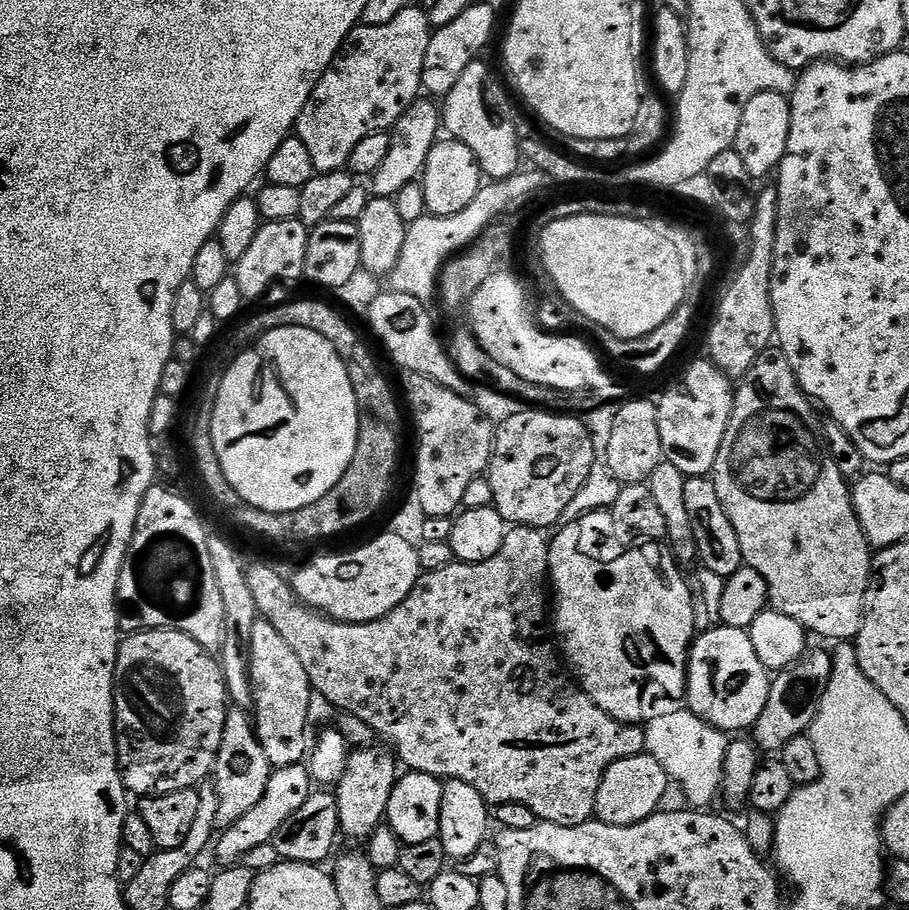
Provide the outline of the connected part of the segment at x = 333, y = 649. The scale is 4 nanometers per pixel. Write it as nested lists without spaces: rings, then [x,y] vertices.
[[[509,527],[504,534],[502,550],[498,550],[494,558],[486,558],[486,562],[477,564],[453,562],[442,570],[425,572],[414,586],[414,590],[410,590],[405,600],[394,610],[390,610],[388,616],[361,624],[344,624],[341,620],[332,620],[325,613],[308,607],[296,597],[291,583],[287,579],[283,580],[268,564],[251,565],[249,563],[246,571],[250,582],[250,594],[254,594],[257,613],[263,620],[270,622],[270,626],[274,626],[274,630],[278,630],[278,634],[282,634],[283,640],[290,645],[290,650],[294,650],[295,657],[302,662],[302,667],[306,670],[312,690],[321,693],[341,713],[360,718],[367,726],[373,728],[381,741],[389,740],[384,742],[391,745],[399,763],[405,769],[425,772],[444,780],[466,782],[466,786],[474,786],[474,790],[478,790],[478,794],[482,794],[482,798],[492,806],[506,802],[518,802],[522,806],[530,806],[530,810],[534,810],[536,819],[540,822],[558,826],[582,826],[593,819],[598,786],[602,786],[602,778],[606,770],[610,770],[610,766],[622,758],[639,756],[645,751],[644,728],[638,724],[623,724],[621,720],[615,720],[610,714],[606,714],[606,710],[599,708],[566,671],[561,653],[549,632],[549,543],[549,537],[541,529]]]

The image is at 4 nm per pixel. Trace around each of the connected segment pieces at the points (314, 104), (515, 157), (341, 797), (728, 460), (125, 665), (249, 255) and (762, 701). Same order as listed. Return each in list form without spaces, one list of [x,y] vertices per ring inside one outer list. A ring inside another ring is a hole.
[[[420,6],[402,10],[402,14],[394,14],[394,18],[390,18],[390,22],[385,24],[364,24],[352,29],[339,54],[332,59],[332,66],[324,71],[322,78],[316,83],[316,89],[312,92],[312,98],[306,102],[302,114],[296,119],[294,135],[302,142],[306,142],[306,151],[310,153],[310,159],[314,162],[317,172],[341,171],[347,165],[350,154],[354,154],[354,146],[358,146],[358,142],[362,142],[362,138],[366,138],[375,132],[388,132],[396,125],[398,118],[402,118],[402,114],[406,114],[406,110],[418,99],[422,92],[420,87],[422,70],[426,62],[426,50],[430,46],[430,38],[433,31],[432,23],[428,21],[423,7]]]
[[[484,62],[466,66],[454,90],[443,97],[442,128],[451,139],[462,142],[462,146],[470,146],[481,173],[489,181],[510,178],[521,171],[521,133],[516,133],[516,120],[512,117],[512,108],[508,105],[503,86],[496,81],[495,74]]]
[[[384,746],[361,747],[353,751],[339,784],[334,788],[341,833],[352,840],[367,841],[377,826],[385,823],[388,814],[390,794],[398,779],[398,760],[387,747],[382,747]]]
[[[763,352],[735,389],[726,438],[722,438],[722,450],[718,450],[710,479],[734,534],[738,534],[744,564],[766,578],[771,611],[794,618],[813,637],[852,642],[864,621],[864,599],[872,579],[874,556],[856,517],[849,481],[834,466],[834,458],[820,437],[822,424],[816,421],[815,411],[784,353]]]
[[[145,628],[142,632],[125,635],[120,642],[118,658],[116,659],[116,753],[120,759],[120,773],[124,779],[124,786],[133,797],[161,796],[170,794],[174,790],[186,790],[203,785],[204,780],[213,775],[216,767],[218,746],[222,742],[222,730],[226,726],[226,714],[230,707],[228,691],[224,675],[220,669],[217,657],[208,651],[190,634],[182,634],[173,628]]]
[[[299,218],[286,222],[261,223],[250,250],[246,250],[246,254],[234,264],[234,275],[245,301],[252,302],[266,295],[279,280],[299,281],[303,277],[309,231]]]
[[[713,626],[692,641],[686,708],[710,726],[725,734],[740,734],[743,728],[755,728],[762,710],[766,710],[771,685],[769,669],[764,668],[758,654],[754,654],[754,642],[745,629]]]

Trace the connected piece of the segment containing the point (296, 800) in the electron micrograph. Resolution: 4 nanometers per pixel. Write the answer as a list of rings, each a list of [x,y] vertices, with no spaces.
[[[307,763],[275,769],[266,786],[266,794],[262,794],[262,799],[254,805],[254,810],[250,810],[250,814],[242,814],[242,818],[238,818],[238,822],[234,822],[231,828],[223,829],[219,833],[214,844],[214,852],[216,848],[216,856],[221,860],[219,863],[224,866],[239,865],[244,856],[250,854],[250,850],[255,850],[263,844],[271,844],[282,822],[298,814],[298,810],[302,810],[302,805],[312,797],[313,791],[314,781]]]

